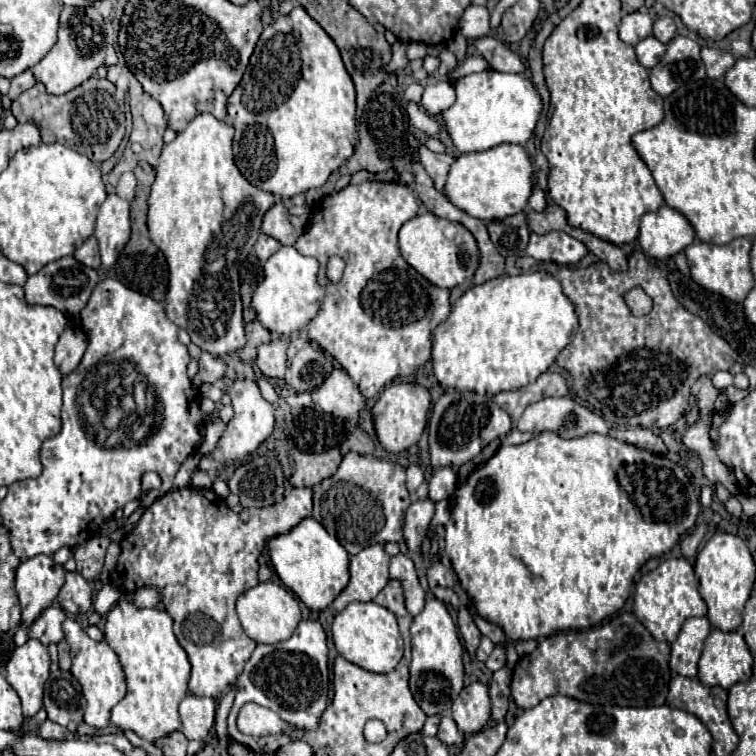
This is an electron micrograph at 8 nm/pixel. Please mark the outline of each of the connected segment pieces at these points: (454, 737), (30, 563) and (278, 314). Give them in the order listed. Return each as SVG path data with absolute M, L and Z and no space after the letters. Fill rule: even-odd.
M443 717L441 723L439 723L439 733L437 737L445 743L445 745L455 745L461 741L463 733L455 727L455 721L451 717Z
M35 555L21 561L15 573L15 587L21 601L23 619L15 633L15 645L23 645L27 637L27 625L47 609L57 597L65 579L65 569L49 555Z
M281 247L275 255L271 255L265 263L265 279L253 293L253 309L257 311L261 325L281 337L289 337L291 333L299 333L307 327L307 323L319 315L319 307L327 293L317 281L317 273L319 261L301 255L295 247Z

